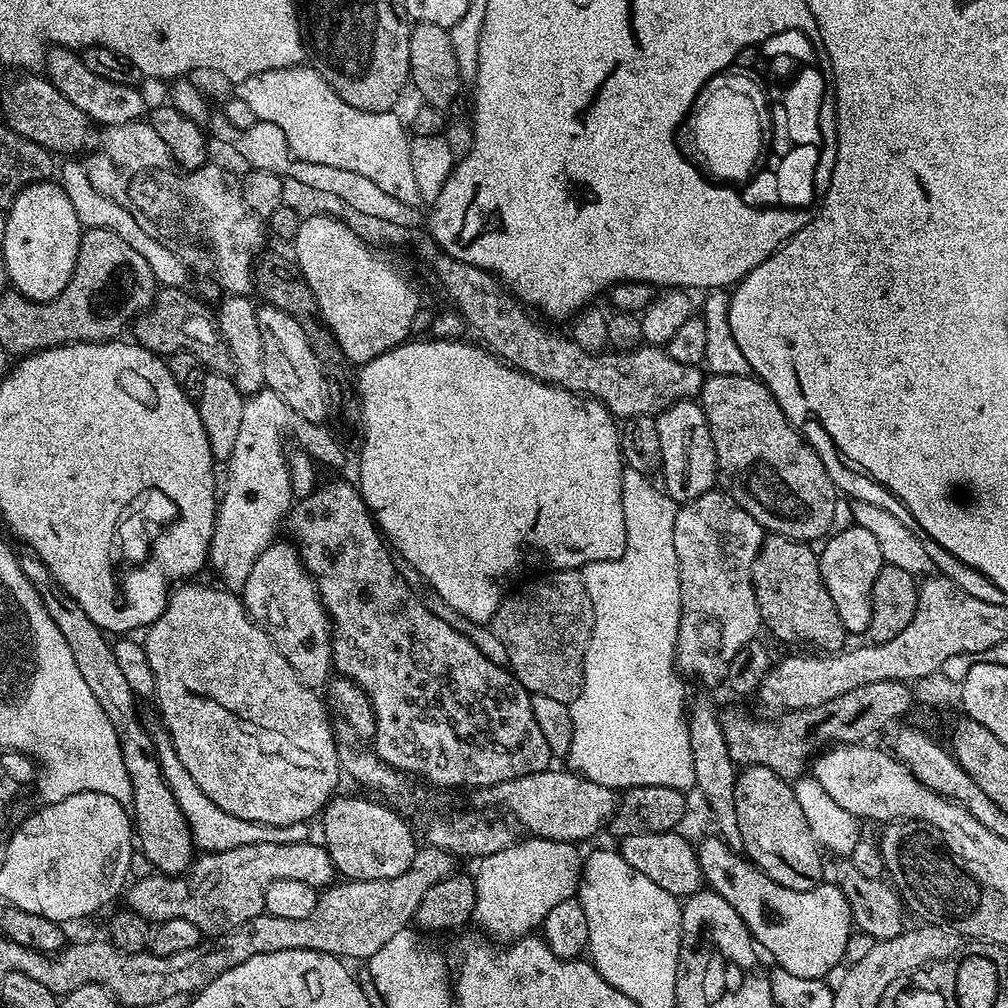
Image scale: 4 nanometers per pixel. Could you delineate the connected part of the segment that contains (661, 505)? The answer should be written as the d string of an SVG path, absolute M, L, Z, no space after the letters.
M625 467L622 474L622 514L626 514L626 550L616 560L607 560L606 562L590 562L585 564L582 569L582 575L586 582L586 594L590 598L590 606L592 607L592 613L594 614L594 624L592 626L592 637L588 643L588 649L584 655L584 685L582 690L578 694L578 698L574 703L570 705L570 711L572 713L572 741L570 742L570 750L566 757L567 763L572 764L571 767L575 769L577 773L582 774L583 779L590 782L598 782L602 786L611 788L613 790L627 790L629 788L641 788L642 786L666 786L667 788L678 788L681 790L688 790L696 783L694 778L694 770L692 769L692 751L690 750L690 738L688 737L688 726L686 723L686 708L684 712L684 688L680 685L681 677L678 675L677 669L674 667L674 661L676 658L676 638L678 636L678 626L680 625L680 575L678 574L678 558L674 554L674 518L676 517L677 503L668 497L668 493L656 488L652 485L653 481L649 477L644 476L638 470L630 470Z

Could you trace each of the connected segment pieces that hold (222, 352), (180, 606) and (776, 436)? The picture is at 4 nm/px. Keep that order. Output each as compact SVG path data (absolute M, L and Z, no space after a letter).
M161 287L156 293L155 301L146 312L139 313L130 332L133 332L135 343L141 344L146 350L167 358L176 352L189 352L194 358L201 360L205 369L231 373L232 359L230 350L224 345L220 329L216 326L213 313L208 312L204 304L199 304L192 296L187 296L184 288Z
M188 582L171 593L168 601L168 608L153 622L147 629L143 637L144 653L150 662L150 670L154 670L154 684L156 694L154 703L160 707L160 716L164 719L164 726L172 735L172 748L176 751L176 760L184 767L184 772L189 777L191 783L197 784L206 794L230 816L241 815L248 804L246 818L251 824L302 824L311 821L311 816L323 813L325 804L337 795L342 777L340 767L340 748L336 740L332 737L332 728L328 725L329 709L325 701L319 700L317 693L311 688L307 688L294 674L290 662L282 658L282 654L274 646L274 642L268 637L267 632L248 615L244 609L244 601L235 591L225 590L223 587L218 588L199 588L198 585Z
M709 375L702 387L698 403L704 410L704 417L710 426L710 438L714 442L716 474L718 484L732 500L753 516L765 531L791 540L816 542L833 531L832 519L836 516L838 489L832 483L826 466L818 454L808 445L786 414L778 406L770 390L757 380L755 375L737 376Z

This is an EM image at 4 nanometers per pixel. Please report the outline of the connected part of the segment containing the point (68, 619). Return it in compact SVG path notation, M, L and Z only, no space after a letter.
M28 554L28 557L23 557L20 560L20 571L26 574L26 578L36 588L36 593L40 595L40 601L43 602L44 609L50 614L54 626L58 626L58 630L62 630L62 634L70 646L70 654L74 654L78 674L82 674L82 678L86 678L86 686L90 686L90 694L94 694L94 698L102 706L102 710L118 734L120 749L122 750L122 762L126 762L126 774L130 774L130 782L132 783L130 815L134 821L134 836L138 841L138 850L152 863L152 867L157 873L166 877L185 875L194 863L192 828L188 825L188 817L181 801L180 804L176 801L176 796L172 793L167 778L160 773L160 764L156 761L155 754L152 753L152 736L144 729L144 724L140 721L140 712L136 709L138 697L130 690L130 685L126 682L125 676L122 675L122 670L118 670L118 662L114 662L109 637L104 629L98 627L94 622L90 622L90 618L86 618L86 612L58 587L56 581L52 579L52 575L49 574L48 567L41 560L36 559L35 555Z

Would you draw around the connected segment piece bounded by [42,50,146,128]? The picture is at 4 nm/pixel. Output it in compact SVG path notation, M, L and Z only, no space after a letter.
M49 51L43 57L42 68L43 64L47 79L66 99L74 102L74 106L78 106L78 110L82 110L82 114L86 114L93 125L113 128L145 119L146 107L137 87L132 84L116 84L109 77L94 74L94 70L85 66L83 59L75 51Z

